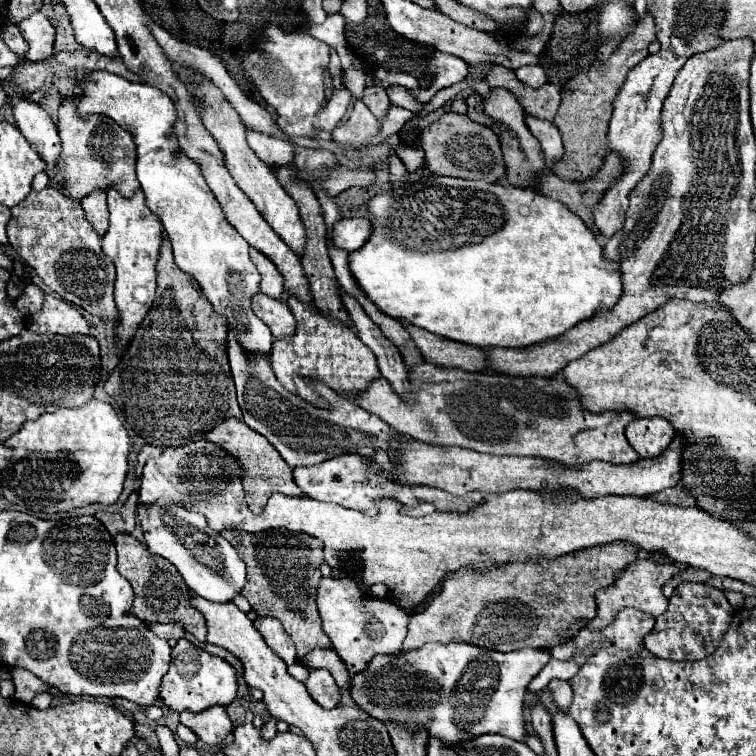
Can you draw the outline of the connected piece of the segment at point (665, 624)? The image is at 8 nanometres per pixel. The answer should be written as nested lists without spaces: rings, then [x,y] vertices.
[[[682,582],[670,596],[668,610],[656,618],[654,630],[644,638],[646,648],[650,648],[650,652],[654,652],[658,658],[702,660],[716,650],[716,644],[720,642],[724,628],[730,624],[732,614],[734,610],[720,590],[712,588],[710,584]]]

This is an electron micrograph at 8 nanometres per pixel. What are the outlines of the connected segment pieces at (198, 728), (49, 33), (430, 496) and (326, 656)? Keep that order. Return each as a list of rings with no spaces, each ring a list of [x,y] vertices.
[[[224,706],[206,708],[202,712],[182,710],[180,722],[186,724],[202,742],[206,742],[210,746],[220,746],[222,740],[226,738],[226,734],[232,730],[232,722],[230,722]]]
[[[34,12],[22,22],[16,24],[28,42],[26,60],[44,60],[52,54],[54,44],[54,26],[48,22],[48,18],[42,12]]]
[[[414,486],[412,488],[416,498],[422,502],[430,502],[440,512],[470,512],[478,508],[484,502],[484,496],[480,492],[472,492],[466,496],[454,496],[450,492],[444,492],[440,488],[428,488],[428,486]]]
[[[316,648],[316,650],[308,652],[308,656],[304,658],[302,664],[306,668],[326,668],[336,678],[336,684],[348,690],[350,674],[348,674],[344,662],[340,660],[340,656],[332,648]]]

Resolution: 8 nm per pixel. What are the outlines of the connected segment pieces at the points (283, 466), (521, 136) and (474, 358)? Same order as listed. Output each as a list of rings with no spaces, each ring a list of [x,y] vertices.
[[[226,418],[222,424],[218,424],[214,430],[210,430],[206,434],[206,440],[222,446],[226,452],[230,452],[232,456],[238,458],[240,466],[244,468],[242,482],[244,482],[244,490],[246,490],[246,502],[252,512],[260,514],[268,502],[268,496],[276,490],[284,492],[286,496],[302,496],[300,488],[296,486],[296,482],[292,478],[292,468],[282,460],[278,450],[272,444],[268,444],[268,440],[264,436],[260,436],[256,430],[248,428],[242,420]]]
[[[492,88],[490,96],[484,98],[484,110],[488,112],[488,116],[500,124],[498,132],[500,132],[500,144],[502,144],[502,152],[504,152],[504,162],[508,168],[508,182],[514,186],[522,186],[522,188],[532,188],[534,184],[534,176],[542,170],[548,170],[544,166],[544,158],[540,152],[540,144],[538,140],[528,132],[528,126],[524,122],[524,112],[520,108],[520,104],[516,102],[516,98],[508,92],[508,90],[500,90],[500,88]]]
[[[402,322],[402,326],[406,328],[406,332],[414,340],[414,344],[420,348],[426,362],[432,362],[436,366],[454,366],[454,368],[462,368],[466,372],[486,370],[486,364],[484,364],[486,354],[482,352],[482,348],[462,344],[456,340],[446,340],[442,336],[436,336],[436,334],[428,332],[424,328],[412,326],[408,322]]]

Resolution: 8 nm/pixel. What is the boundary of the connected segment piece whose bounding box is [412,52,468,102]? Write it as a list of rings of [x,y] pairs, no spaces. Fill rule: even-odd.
[[[436,52],[436,56],[434,56],[434,84],[428,86],[426,90],[412,90],[412,94],[416,98],[428,102],[438,90],[462,82],[466,78],[466,72],[468,72],[468,66],[464,60]]]

